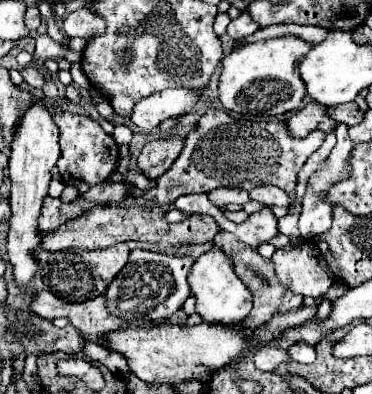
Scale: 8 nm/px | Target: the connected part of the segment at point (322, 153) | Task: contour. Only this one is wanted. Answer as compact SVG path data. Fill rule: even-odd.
M335 131L326 135L323 144L309 157L300 170L298 174L298 184L295 188L296 198L300 204L302 203L302 198L306 192L306 183L309 176L316 172L320 168L321 164L327 159L336 141Z

